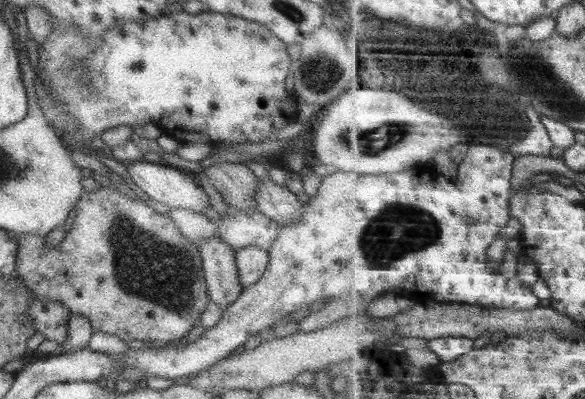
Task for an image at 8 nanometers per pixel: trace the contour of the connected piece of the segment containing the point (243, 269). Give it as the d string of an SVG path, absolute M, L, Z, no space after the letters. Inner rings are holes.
M260 247L239 249L235 257L240 285L245 288L261 279L267 270L270 260L269 252Z

